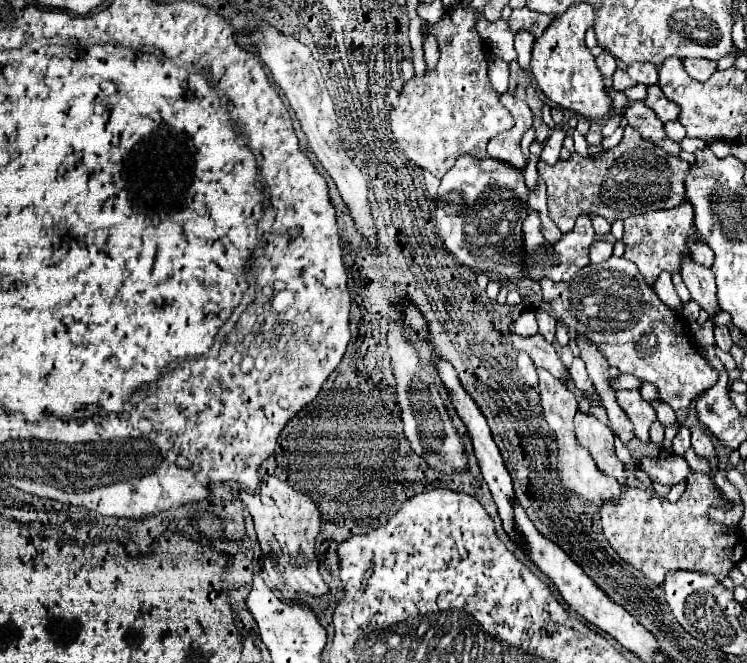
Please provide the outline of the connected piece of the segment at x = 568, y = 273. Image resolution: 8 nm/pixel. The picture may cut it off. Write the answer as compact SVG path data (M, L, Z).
M528 208L528 216L524 220L522 226L522 256L524 256L524 274L530 280L542 280L542 278L550 278L554 282L568 282L580 268L584 268L586 264L590 264L588 258L588 248L594 242L596 234L590 222L588 214L580 214L576 218L576 226L562 234L562 238L556 244L550 244L544 240L542 236L542 222L540 222L540 214L534 212L532 208Z

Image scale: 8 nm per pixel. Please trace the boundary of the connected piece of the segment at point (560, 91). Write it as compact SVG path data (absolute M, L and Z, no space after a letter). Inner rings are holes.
M576 4L566 10L566 14L560 14L546 32L534 42L532 48L532 62L530 72L540 86L540 90L558 106L572 110L576 114L582 114L588 120L606 120L612 112L612 98L606 92L604 78L598 72L596 60L592 52L588 50L584 36L586 30L594 28L596 20L596 6L594 4Z

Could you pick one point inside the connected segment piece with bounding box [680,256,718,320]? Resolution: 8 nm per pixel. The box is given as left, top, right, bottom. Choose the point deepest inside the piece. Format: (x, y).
(700, 280)

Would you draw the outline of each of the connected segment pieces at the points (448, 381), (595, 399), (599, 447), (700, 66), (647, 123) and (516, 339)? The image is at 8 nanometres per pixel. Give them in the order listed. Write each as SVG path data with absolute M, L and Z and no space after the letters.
M436 356L434 368L436 368L436 372L438 372L438 376L440 376L440 380L442 380L446 392L448 392L448 398L450 398L452 406L456 408L456 412L458 412L460 420L464 422L464 426L468 428L468 434L470 434L470 440L472 440L472 446L474 446L474 454L476 454L476 460L478 460L478 466L480 466L480 472L482 472L486 484L488 484L488 488L490 488L490 492L492 492L492 498L494 498L496 506L498 506L498 514L500 514L500 518L502 518L502 524L504 524L506 534L508 534L516 544L522 544L522 538L520 538L518 532L514 532L514 528L512 528L514 520L510 520L510 516L512 516L510 500L514 500L512 480L510 480L510 474L508 474L508 470L506 470L506 466L504 466L504 460L502 460L502 456L500 456L500 450L498 450L498 446L494 444L492 432L490 432L490 428L488 428L488 422L486 422L484 414L480 412L478 404L474 402L474 398L470 398L470 396L466 394L466 390L462 388L456 370L450 368L450 362L444 360L444 358L440 358L440 356Z
M574 358L572 366L570 366L570 374L572 374L572 380L574 380L576 388L588 398L588 402L592 406L600 406L600 396L594 390L594 384L592 384L588 372L586 372L586 364L584 364L582 358Z
M578 410L574 416L574 428L578 442L590 452L604 474L624 476L624 464L614 452L614 434L606 424L602 424L596 416Z
M684 58L682 64L684 64L688 76L694 80L700 80L700 82L708 80L716 72L716 62L702 60L702 58Z
M632 102L624 110L624 118L628 120L628 124L632 128L636 128L642 134L644 140L650 140L654 146L662 148L668 154L674 154L674 156L680 154L680 144L672 142L670 138L666 138L662 122L654 114L654 110L650 110L644 102Z
M510 334L510 342L516 350L522 350L522 352L528 352L532 362L536 362L536 366L542 366L546 370L552 372L554 378L562 380L564 378L564 372L566 372L566 366L562 364L562 360L558 358L554 346L549 342L544 342L542 336L538 334L528 337L520 338L518 334Z

